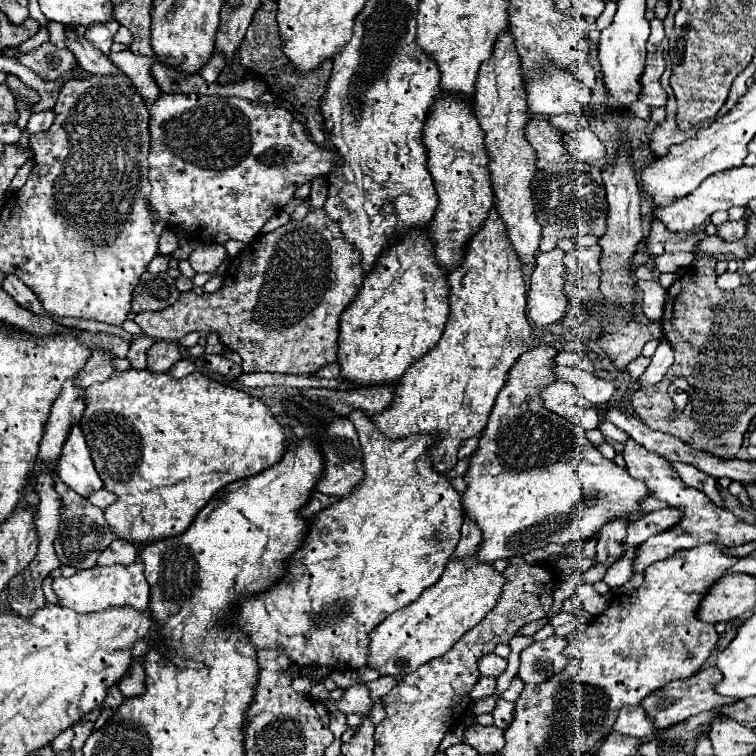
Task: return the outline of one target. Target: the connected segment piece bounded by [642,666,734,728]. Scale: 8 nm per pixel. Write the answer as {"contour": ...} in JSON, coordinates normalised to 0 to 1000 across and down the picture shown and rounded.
{"contour":[[[947,881],[929,884],[918,894],[907,897],[907,899],[889,899],[878,910],[865,913],[860,921],[854,921],[849,926],[849,934],[852,934],[854,944],[860,950],[865,950],[868,963],[884,963],[884,960],[897,958],[897,955],[902,955],[902,952],[907,952],[907,950],[913,950],[918,944],[937,942],[937,939],[944,939],[944,937],[952,937],[958,931],[971,929],[968,923],[958,923],[958,921],[950,921],[944,915],[944,905],[950,905],[950,899],[955,899],[955,889],[950,889]]]}

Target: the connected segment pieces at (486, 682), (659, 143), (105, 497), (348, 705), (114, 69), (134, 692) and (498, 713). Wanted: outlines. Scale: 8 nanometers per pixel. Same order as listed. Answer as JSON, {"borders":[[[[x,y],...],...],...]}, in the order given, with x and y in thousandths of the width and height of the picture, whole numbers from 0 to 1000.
{"borders":[[[[638,894],[638,897],[630,902],[630,907],[624,910],[622,921],[624,921],[627,926],[643,923],[643,921],[651,921],[653,913],[656,913],[656,897],[643,897],[643,894]]],[[[884,82],[884,90],[881,95],[876,98],[876,116],[881,119],[884,124],[884,138],[878,140],[881,143],[881,159],[876,164],[870,164],[862,175],[862,185],[857,188],[857,196],[862,201],[862,206],[873,206],[873,204],[881,204],[886,193],[892,190],[899,190],[905,188],[907,183],[913,183],[913,177],[905,177],[905,175],[897,175],[894,172],[894,132],[892,132],[892,122],[884,111],[884,103],[886,103],[886,82]]],[[[135,646],[135,648],[130,648],[130,651],[122,651],[114,661],[116,661],[119,667],[124,667],[124,669],[130,669],[130,672],[138,675],[146,664],[151,664],[151,659],[153,659],[153,656],[151,656],[148,651],[143,651],[143,648]]],[[[468,905],[455,913],[455,921],[450,926],[429,926],[437,942],[452,942],[452,944],[481,944],[491,939],[493,931],[489,923],[489,913],[481,905]]],[[[90,37],[90,56],[87,56],[90,66],[101,74],[103,85],[119,95],[119,98],[130,98],[130,101],[153,101],[159,98],[159,90],[140,74],[135,71],[130,63],[124,63],[114,50],[101,50],[95,37]]],[[[175,876],[175,886],[172,892],[159,902],[159,913],[167,923],[177,923],[185,921],[193,910],[193,897],[190,897],[190,881],[185,876]]],[[[661,923],[661,926],[656,929],[653,942],[651,942],[653,958],[667,966],[667,963],[675,958],[675,952],[677,952],[677,942],[680,942],[680,929],[672,929],[672,926],[664,926],[664,923]]]]}

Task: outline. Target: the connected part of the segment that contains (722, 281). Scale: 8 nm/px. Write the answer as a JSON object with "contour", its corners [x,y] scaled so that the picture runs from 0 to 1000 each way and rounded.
{"contour":[[[958,360],[955,365],[950,365],[950,378],[952,381],[958,381],[958,384],[968,384],[968,381],[976,381],[981,376],[981,368],[971,360],[971,362],[966,362],[966,360]]]}

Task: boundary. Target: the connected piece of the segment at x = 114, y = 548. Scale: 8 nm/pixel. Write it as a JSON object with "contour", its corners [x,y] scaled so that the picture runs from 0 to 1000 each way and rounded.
{"contour":[[[151,714],[151,720],[146,720],[146,725],[140,725],[130,735],[130,749],[175,746],[180,741],[180,733],[183,733],[183,728],[177,725],[177,720],[164,717],[164,714]]]}

